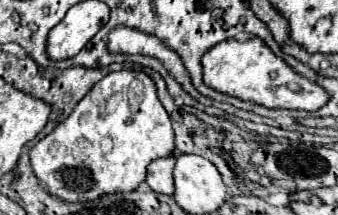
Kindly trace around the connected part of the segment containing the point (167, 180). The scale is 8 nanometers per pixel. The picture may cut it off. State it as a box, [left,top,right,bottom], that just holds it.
[146,155,174,195]

